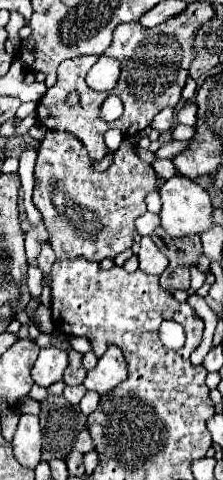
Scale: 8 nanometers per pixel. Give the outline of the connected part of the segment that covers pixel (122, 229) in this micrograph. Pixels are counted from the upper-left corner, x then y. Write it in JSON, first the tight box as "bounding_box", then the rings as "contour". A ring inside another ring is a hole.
{"bounding_box":[33,129,155,263],"contour":[[[47,129],[37,151],[33,203],[45,219],[49,243],[57,259],[85,257],[99,263],[105,257],[113,259],[121,251],[131,249],[135,237],[133,221],[147,211],[145,195],[155,187],[153,167],[139,159],[129,139],[121,141],[113,153],[113,163],[103,173],[91,167],[87,149],[69,131]]]}

